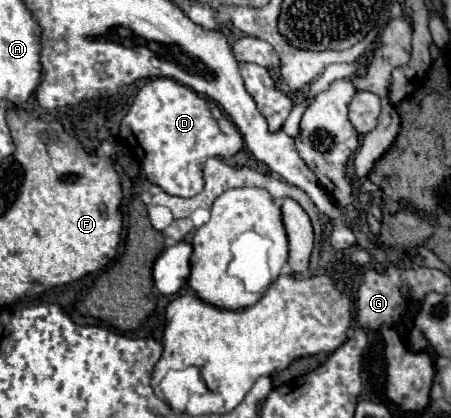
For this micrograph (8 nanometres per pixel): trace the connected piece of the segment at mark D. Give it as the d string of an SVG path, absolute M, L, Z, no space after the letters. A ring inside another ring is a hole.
M154 78L140 88L120 122L120 138L142 162L146 180L160 186L166 194L180 198L201 192L202 170L208 158L230 158L242 148L242 136L236 126L222 112L214 112L208 100L172 78Z

